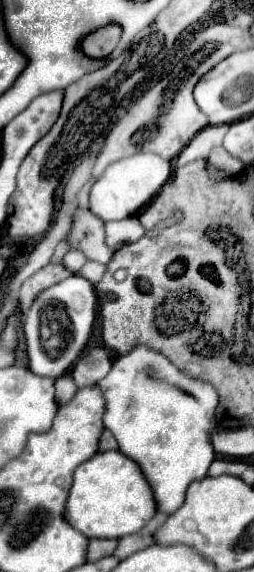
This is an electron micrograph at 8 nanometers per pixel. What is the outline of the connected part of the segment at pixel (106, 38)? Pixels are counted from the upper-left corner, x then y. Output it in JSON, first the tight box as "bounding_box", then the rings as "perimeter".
{"bounding_box":[82,23,122,59],"perimeter":[[[116,23],[106,25],[106,27],[90,33],[82,41],[82,49],[92,59],[106,59],[114,51],[114,47],[118,45],[120,35],[122,35],[122,27],[120,25],[116,25]]]}

